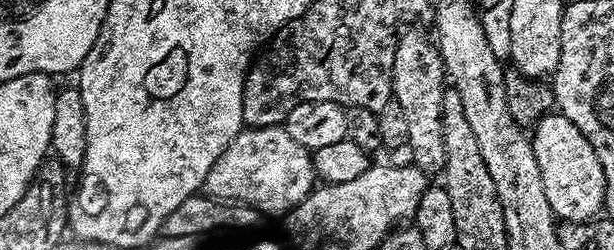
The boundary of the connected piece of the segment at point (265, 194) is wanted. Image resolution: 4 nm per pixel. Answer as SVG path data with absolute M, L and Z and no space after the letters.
M280 125L265 129L241 129L222 155L210 167L202 186L203 196L213 201L248 205L261 215L287 215L302 199L306 199L318 178L312 170L312 153L303 149Z

